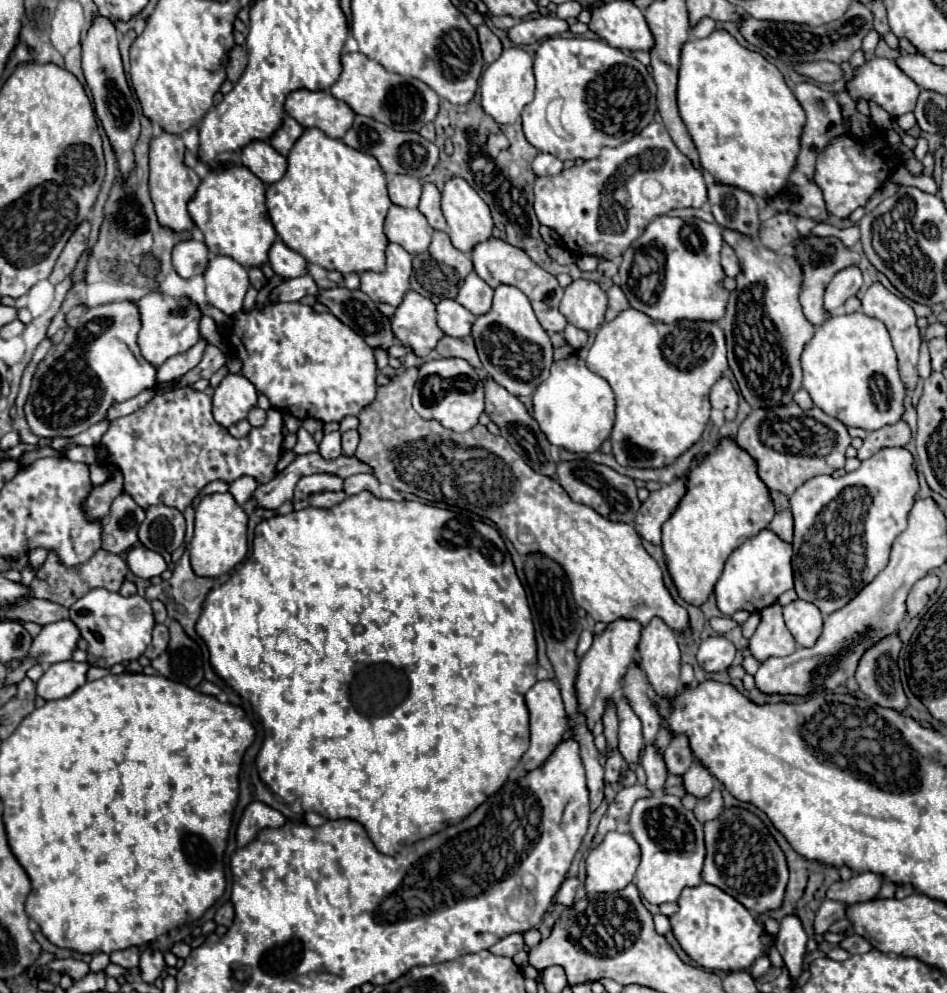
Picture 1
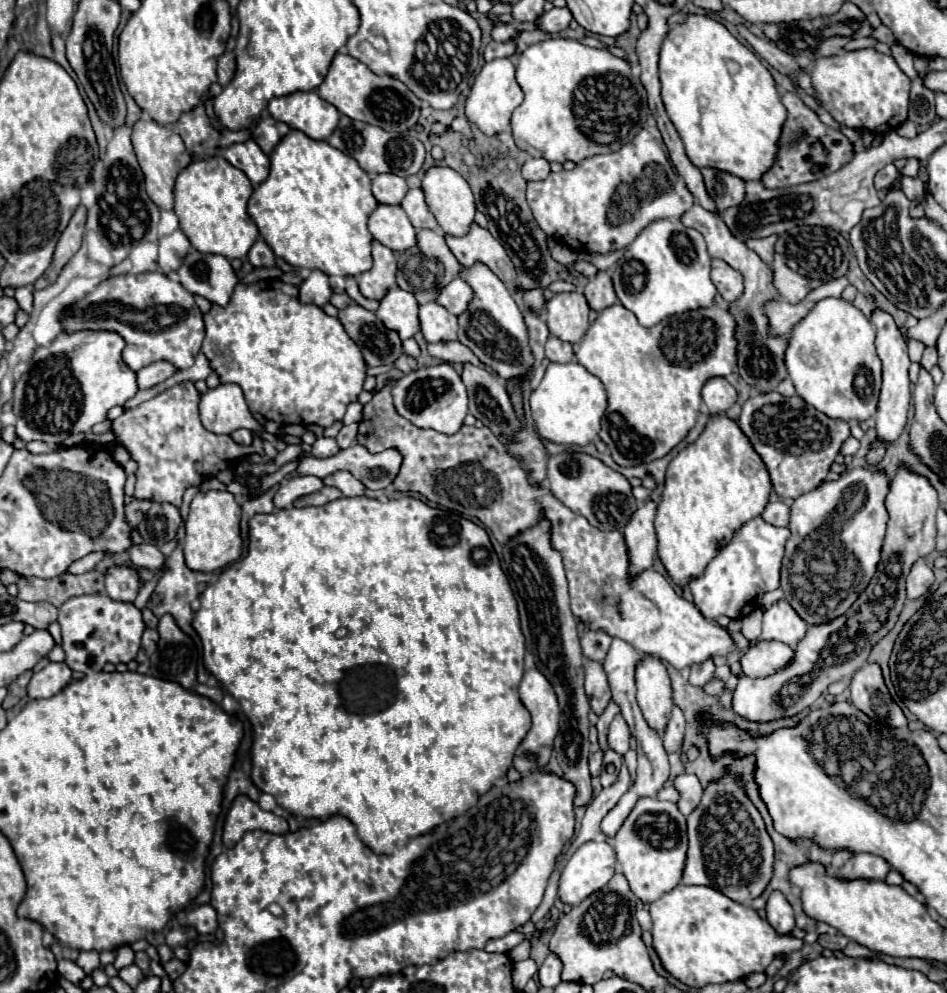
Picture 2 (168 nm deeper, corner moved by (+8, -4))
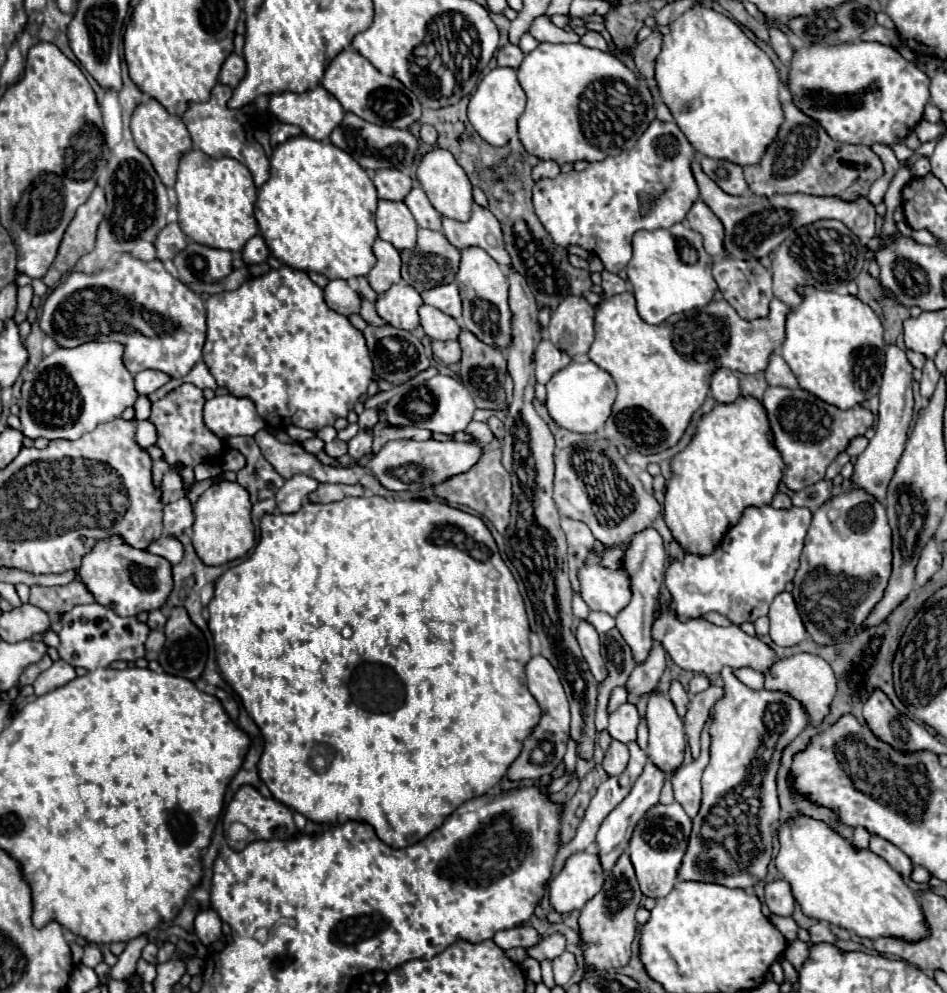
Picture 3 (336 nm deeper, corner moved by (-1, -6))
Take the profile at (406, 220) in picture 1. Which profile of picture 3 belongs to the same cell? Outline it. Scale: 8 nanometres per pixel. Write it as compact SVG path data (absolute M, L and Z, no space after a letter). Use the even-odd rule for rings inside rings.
M378 201L376 211L378 237L392 243L398 251L412 249L416 245L418 225L402 201Z

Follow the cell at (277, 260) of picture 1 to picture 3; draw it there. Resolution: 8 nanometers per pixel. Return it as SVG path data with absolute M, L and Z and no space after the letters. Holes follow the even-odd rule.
M260 233L254 235L254 237L244 245L244 249L242 249L242 261L244 261L246 265L264 263L268 255L270 255L270 251L268 251L268 247L266 247L266 243L264 243L264 239L262 239Z

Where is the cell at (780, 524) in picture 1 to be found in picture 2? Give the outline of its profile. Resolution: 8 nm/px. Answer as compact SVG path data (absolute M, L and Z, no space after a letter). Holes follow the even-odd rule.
M783 501L777 503L767 503L763 515L761 515L767 523L775 525L775 527L787 527L789 523L789 507Z

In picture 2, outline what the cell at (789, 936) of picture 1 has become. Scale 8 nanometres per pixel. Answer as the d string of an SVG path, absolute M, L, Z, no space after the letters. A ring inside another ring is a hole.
M775 891L767 901L767 921L779 935L791 935L795 927L795 915L783 893Z

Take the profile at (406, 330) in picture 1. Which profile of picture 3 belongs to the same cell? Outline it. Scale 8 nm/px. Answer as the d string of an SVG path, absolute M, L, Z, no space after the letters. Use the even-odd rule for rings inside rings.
M400 281L396 285L392 285L388 291L380 293L374 307L378 311L378 315L388 321L392 327L398 327L398 329L406 329L406 331L412 331L418 327L418 307L422 305L422 299L420 299L420 293Z

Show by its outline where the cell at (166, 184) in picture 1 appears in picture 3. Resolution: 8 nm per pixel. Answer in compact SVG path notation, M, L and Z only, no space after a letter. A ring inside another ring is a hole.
M146 99L134 109L130 127L132 127L136 147L144 155L148 155L156 173L162 177L164 185L172 187L176 183L176 171L178 171L180 155L184 155L184 151L192 149L192 141L190 141L190 135L186 131L186 125L182 123L182 119L178 115L168 113L156 99Z

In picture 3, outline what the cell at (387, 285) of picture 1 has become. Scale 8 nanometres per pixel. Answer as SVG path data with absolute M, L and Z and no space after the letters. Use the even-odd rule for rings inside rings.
M382 239L374 241L372 251L376 255L376 265L368 273L368 281L376 293L384 293L390 285L400 281L400 253Z

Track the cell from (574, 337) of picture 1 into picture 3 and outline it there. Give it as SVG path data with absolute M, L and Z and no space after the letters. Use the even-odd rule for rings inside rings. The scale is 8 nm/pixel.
M542 339L540 345L536 347L534 353L534 365L536 365L536 381L538 383L548 383L552 379L554 373L558 373L560 369L564 369L572 359L568 355L564 355L564 351L556 349L552 345L550 339Z

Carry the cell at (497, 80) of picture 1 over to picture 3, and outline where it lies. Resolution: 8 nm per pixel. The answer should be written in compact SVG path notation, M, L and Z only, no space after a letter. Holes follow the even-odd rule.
M496 67L480 81L476 93L468 103L468 121L476 129L476 133L494 147L502 147L516 133L518 117L524 113L526 93L516 79L516 71L508 67Z

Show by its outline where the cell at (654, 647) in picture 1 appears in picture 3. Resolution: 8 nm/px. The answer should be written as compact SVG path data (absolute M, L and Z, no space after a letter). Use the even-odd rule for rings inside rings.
M656 691L648 701L646 721L650 729L648 759L660 771L674 773L684 761L686 735L672 701Z

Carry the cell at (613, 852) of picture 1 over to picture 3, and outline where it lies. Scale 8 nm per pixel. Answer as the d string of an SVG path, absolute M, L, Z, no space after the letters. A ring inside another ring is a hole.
M594 853L570 855L562 871L550 881L550 907L558 913L572 913L582 909L604 883L604 871L596 863Z

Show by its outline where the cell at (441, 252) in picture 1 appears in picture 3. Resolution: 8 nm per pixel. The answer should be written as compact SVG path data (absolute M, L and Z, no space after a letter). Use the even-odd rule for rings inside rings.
M418 229L416 247L402 253L402 279L416 291L452 283L460 251L440 231Z

